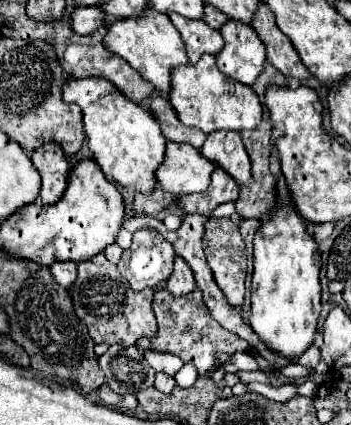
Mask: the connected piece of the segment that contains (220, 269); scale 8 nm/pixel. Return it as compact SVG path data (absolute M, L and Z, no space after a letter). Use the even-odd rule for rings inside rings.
M211 218L205 228L203 236L203 250L207 256L207 264L213 270L215 282L225 294L227 302L235 308L243 304L243 294L245 294L245 274L247 274L247 252L245 252L245 242L243 236L237 228L237 224L231 218Z

